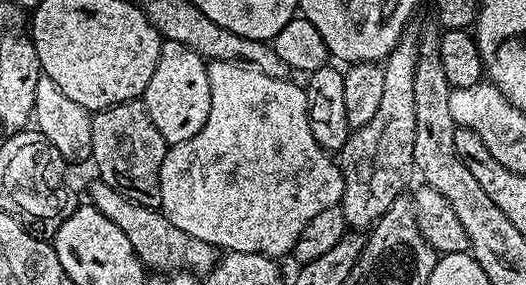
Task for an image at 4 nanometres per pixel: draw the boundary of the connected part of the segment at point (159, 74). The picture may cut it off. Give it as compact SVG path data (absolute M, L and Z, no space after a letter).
M164 40L160 46L158 66L154 66L154 74L150 74L142 99L150 114L150 122L158 126L158 134L162 134L165 144L171 146L186 142L186 138L194 138L194 134L206 126L212 105L210 78L204 57L190 50L190 46L182 46L182 42Z

